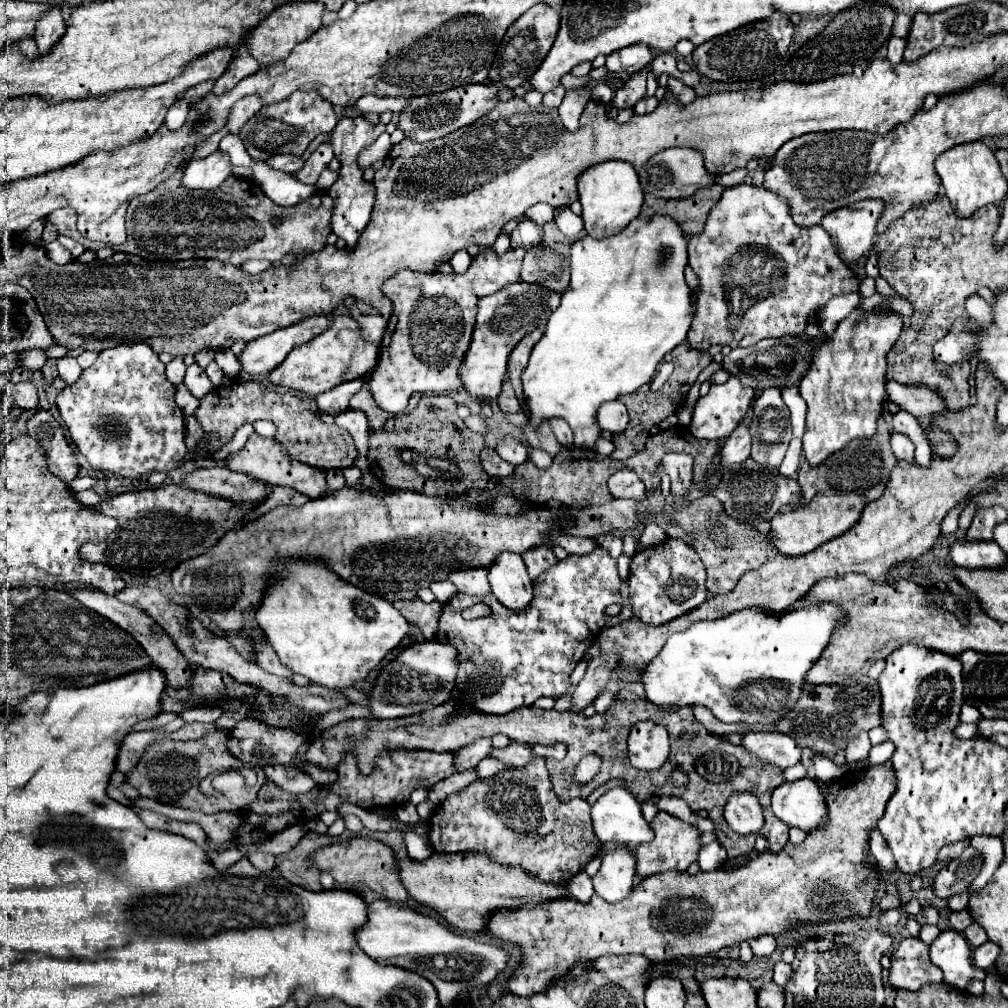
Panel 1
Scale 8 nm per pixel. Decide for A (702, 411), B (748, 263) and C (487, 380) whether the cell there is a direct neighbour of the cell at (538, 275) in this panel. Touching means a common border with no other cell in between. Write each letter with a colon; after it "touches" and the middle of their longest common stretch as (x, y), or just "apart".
A: apart
B: apart
C: touches (542, 286)

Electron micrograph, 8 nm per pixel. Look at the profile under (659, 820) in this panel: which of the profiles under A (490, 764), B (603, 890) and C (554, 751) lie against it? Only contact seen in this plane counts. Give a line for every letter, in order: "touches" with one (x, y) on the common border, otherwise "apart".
A: apart
B: touches (635, 863)
C: apart

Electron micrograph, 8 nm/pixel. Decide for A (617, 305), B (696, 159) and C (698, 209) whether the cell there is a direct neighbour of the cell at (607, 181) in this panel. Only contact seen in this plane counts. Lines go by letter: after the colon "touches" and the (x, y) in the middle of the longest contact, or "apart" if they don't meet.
A: touches (611, 235)
B: touches (640, 183)
C: touches (643, 205)

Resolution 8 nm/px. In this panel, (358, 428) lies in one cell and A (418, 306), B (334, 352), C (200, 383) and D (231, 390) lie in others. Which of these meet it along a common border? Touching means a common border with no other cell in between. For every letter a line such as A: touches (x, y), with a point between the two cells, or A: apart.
A: touches (341, 412)
B: apart
C: apart
D: touches (351, 437)

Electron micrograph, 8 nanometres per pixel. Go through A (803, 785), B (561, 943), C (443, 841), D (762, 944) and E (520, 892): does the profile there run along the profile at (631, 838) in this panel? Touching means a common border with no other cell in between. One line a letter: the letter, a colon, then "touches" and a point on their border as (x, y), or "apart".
A: apart
B: apart
C: touches (592, 829)
D: apart
E: apart

